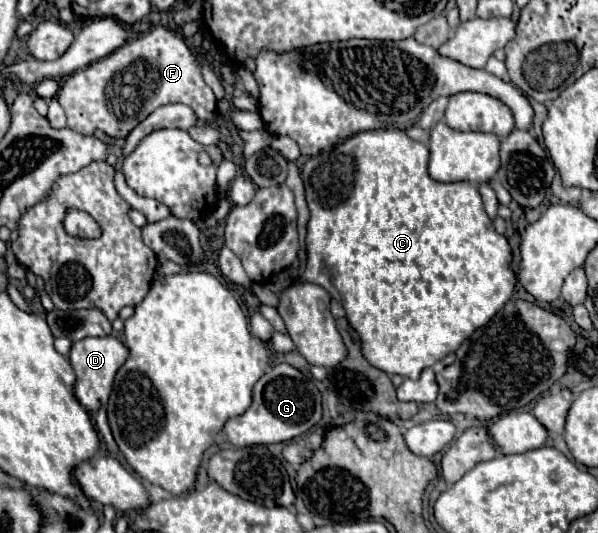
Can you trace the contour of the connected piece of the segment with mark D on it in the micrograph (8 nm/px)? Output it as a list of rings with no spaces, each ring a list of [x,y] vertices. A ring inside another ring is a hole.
[[[115,336],[83,338],[83,340],[73,344],[69,360],[71,360],[71,366],[73,366],[75,374],[77,374],[75,396],[77,396],[77,400],[81,402],[81,406],[87,412],[95,414],[103,404],[107,404],[107,398],[111,394],[111,388],[113,388],[115,374],[125,364],[127,356],[129,356],[129,348],[121,340],[117,340]]]

